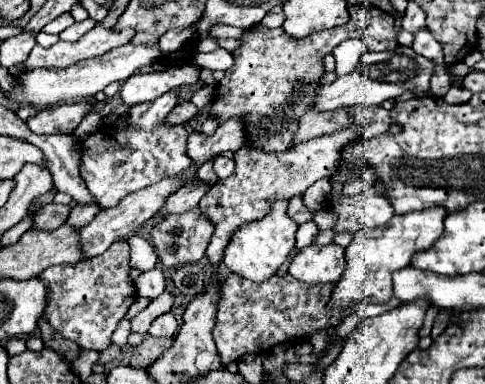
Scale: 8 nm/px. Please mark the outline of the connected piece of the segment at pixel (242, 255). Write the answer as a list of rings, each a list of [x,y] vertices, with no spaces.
[[[277,202],[277,206],[261,220],[251,222],[249,226],[241,226],[237,234],[233,234],[233,240],[229,242],[229,248],[225,248],[223,264],[243,278],[251,282],[265,282],[269,280],[279,266],[289,258],[291,250],[295,248],[295,232],[297,224],[285,214],[287,202]]]

